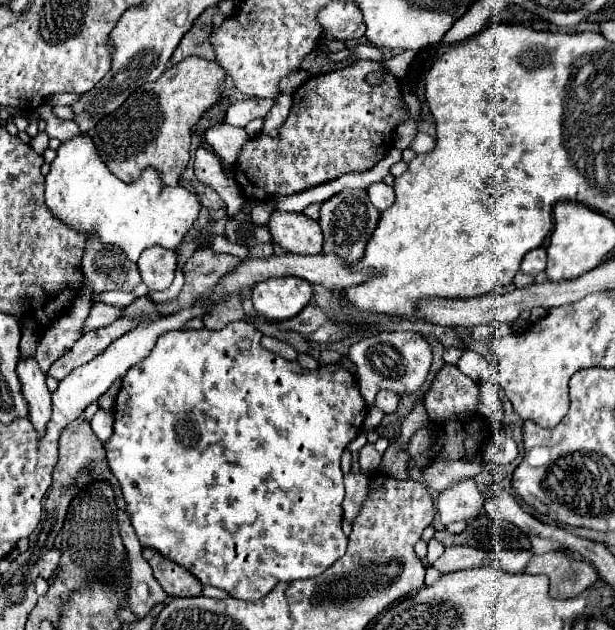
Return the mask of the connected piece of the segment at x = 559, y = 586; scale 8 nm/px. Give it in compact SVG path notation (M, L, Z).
M559 551L533 555L525 565L525 573L547 575L549 597L553 599L573 599L599 579L589 563L575 561Z

